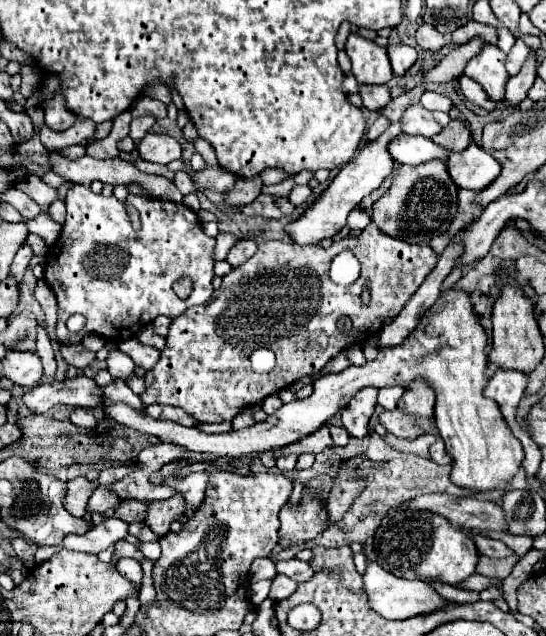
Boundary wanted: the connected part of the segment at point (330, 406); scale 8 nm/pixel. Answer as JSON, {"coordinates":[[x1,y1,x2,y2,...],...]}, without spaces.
{"coordinates":[[449,289,445,293,441,293,441,297,437,299,437,303,421,317,417,329,397,347,387,347,387,349,379,349,379,355,375,361,369,361,361,367,347,367,341,373,333,373,333,375,325,375,321,379,317,379,313,383,313,395,309,399,303,401,291,401,287,405,283,405,281,409,277,409,273,415,267,417,267,421,263,423,255,423,247,429,239,429,239,431,229,431,229,433,203,433,197,427,183,427,179,423,167,421,167,419,153,419,149,417,145,411,135,411,131,405,127,403,115,403,111,399,105,399,105,403,101,403,103,411,117,421,119,425,127,425,129,429,141,431,141,433,149,433,159,437,165,443,173,443,173,445,181,445,189,451,199,451,199,453,207,453,211,457,245,457,249,453,263,453,269,449,277,449,277,447,285,447,291,445,311,433,315,433,321,425,325,425,339,409,347,407,349,399,361,391,363,387,389,387,389,385,401,385,401,387,409,387,411,381,415,381,417,377,423,377,429,381,429,385,433,387,433,391,437,393,437,401,435,401,435,425,439,429,439,435,445,441,445,447,449,451,449,455,453,457,453,471,451,471,451,481,459,487,467,487,467,489,475,489,481,493,489,493,489,491,505,491,507,483,513,479,513,475,519,471,521,461,523,461,523,447,519,443,519,439,511,433,511,429,507,427,497,403,493,399,483,397,483,389,487,385,487,377,483,373,483,369,487,367,487,357,485,357,485,345,487,345,487,337,485,331,479,325,479,317,473,313,473,305,471,305,471,297,465,291,455,291]]}

